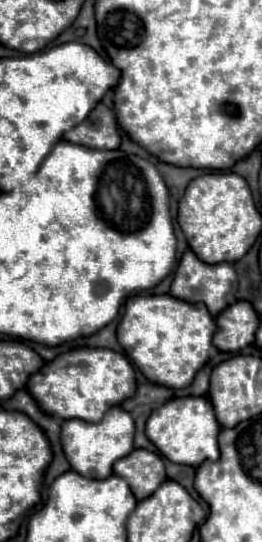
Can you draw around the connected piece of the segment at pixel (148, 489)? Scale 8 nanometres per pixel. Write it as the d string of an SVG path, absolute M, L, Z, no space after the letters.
M134 449L124 459L118 459L114 463L114 473L128 479L138 501L152 495L152 491L156 491L156 487L166 479L160 455L146 449Z

